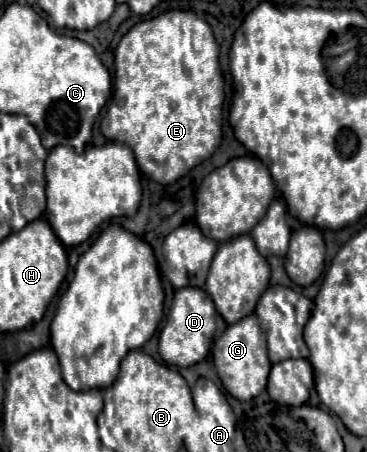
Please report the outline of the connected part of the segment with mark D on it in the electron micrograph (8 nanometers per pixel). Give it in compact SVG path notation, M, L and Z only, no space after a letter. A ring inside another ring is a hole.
M181 288L175 292L167 322L159 332L159 354L171 366L193 366L201 362L213 342L215 334L215 304L211 296L201 288Z

